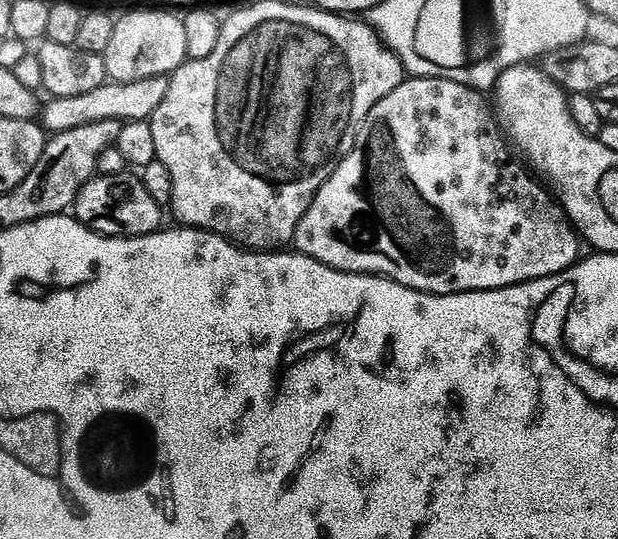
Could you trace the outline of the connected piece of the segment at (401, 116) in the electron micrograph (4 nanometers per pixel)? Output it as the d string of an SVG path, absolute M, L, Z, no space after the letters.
M426 76L407 78L402 84L395 86L395 90L391 90L391 94L387 94L387 98L383 98L383 102L379 102L356 125L347 151L340 157L337 167L334 168L333 173L329 175L328 182L318 190L317 197L311 202L307 214L299 222L297 233L293 235L293 244L295 245L296 251L300 253L300 255L315 258L319 262L323 262L327 266L331 266L340 272L356 272L363 276L379 276L386 280L394 280L396 284L401 284L404 288L413 288L417 292L430 292L433 296L454 296L455 294L463 294L464 292L490 292L491 290L499 290L500 288L510 288L516 284L526 284L532 280L547 278L548 276L554 276L560 272L565 272L568 268L578 263L577 240L579 244L579 233L577 229L573 227L568 216L566 216L565 212L561 209L561 205L558 204L556 199L551 195L548 187L546 187L540 179L534 178L532 175L529 177L528 174L513 161L514 153L507 143L505 133L501 131L501 125L497 122L494 105L490 103L490 101L488 104L485 99L486 97L478 92L476 88L468 88L459 82L440 80L439 78L427 78Z

